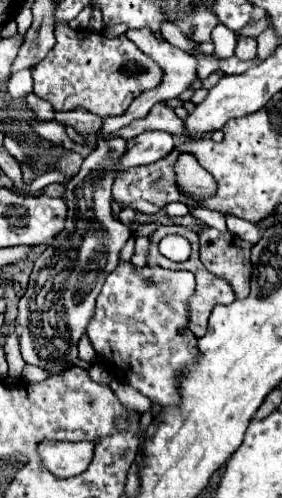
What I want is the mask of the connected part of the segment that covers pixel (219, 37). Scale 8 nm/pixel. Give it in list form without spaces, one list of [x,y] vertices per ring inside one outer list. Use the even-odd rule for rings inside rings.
[[[219,24],[213,32],[213,44],[215,44],[215,56],[217,58],[229,58],[233,56],[233,50],[235,50],[235,32],[231,32],[227,26]]]

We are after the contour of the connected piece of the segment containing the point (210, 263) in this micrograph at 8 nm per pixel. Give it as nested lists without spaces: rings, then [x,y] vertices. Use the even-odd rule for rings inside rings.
[[[205,228],[199,234],[199,254],[203,266],[227,280],[233,286],[233,292],[237,298],[245,298],[249,294],[249,278],[251,278],[251,244],[241,240],[239,236],[233,236],[229,240],[227,234]]]

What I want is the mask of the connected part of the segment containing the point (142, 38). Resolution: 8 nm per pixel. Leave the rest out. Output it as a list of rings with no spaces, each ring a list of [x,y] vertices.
[[[145,28],[145,30],[127,30],[125,36],[127,36],[129,40],[133,40],[133,42],[139,46],[141,52],[145,52],[149,58],[153,58],[153,60],[161,66],[161,70],[163,70],[163,80],[161,80],[161,84],[159,84],[157,88],[147,90],[147,92],[141,92],[141,94],[131,102],[131,106],[127,108],[127,114],[105,118],[105,120],[103,120],[103,126],[101,126],[103,136],[115,134],[115,132],[121,130],[123,126],[131,124],[135,118],[145,118],[145,116],[149,114],[149,110],[153,108],[153,104],[157,104],[157,102],[161,102],[161,100],[179,98],[179,96],[181,96],[187,88],[191,88],[191,84],[197,80],[197,58],[195,58],[195,56],[189,56],[187,52],[183,52],[183,50],[171,46],[169,42],[155,40],[155,36],[151,36],[151,32],[147,32],[147,28]]]

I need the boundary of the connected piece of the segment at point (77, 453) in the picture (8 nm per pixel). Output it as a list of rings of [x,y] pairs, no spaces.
[[[43,440],[37,444],[41,464],[57,478],[71,478],[81,474],[93,458],[91,442],[53,442]]]

